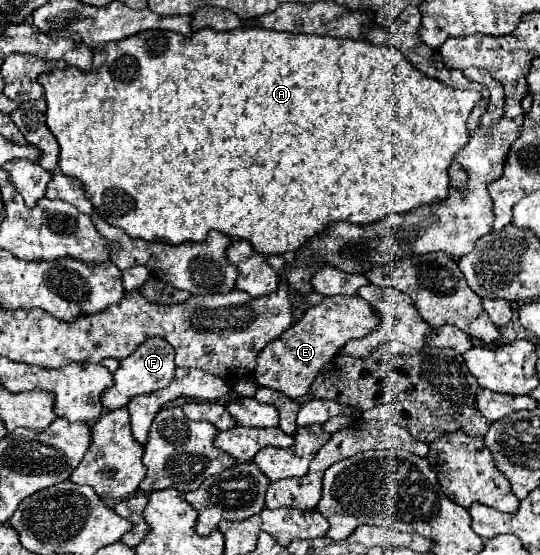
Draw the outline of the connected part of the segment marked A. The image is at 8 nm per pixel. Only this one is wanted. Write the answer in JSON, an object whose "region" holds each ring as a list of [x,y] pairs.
{"region":[[[204,27],[200,31],[194,31],[190,37],[182,37],[180,33],[172,33],[172,31],[146,31],[146,33],[138,33],[130,39],[124,39],[122,43],[108,43],[106,47],[98,47],[98,51],[92,51],[92,53],[94,53],[94,63],[92,63],[90,73],[80,73],[74,67],[66,67],[66,69],[42,73],[40,79],[38,79],[38,83],[44,87],[44,99],[48,103],[46,123],[60,143],[58,165],[60,165],[62,173],[76,177],[82,185],[86,185],[86,193],[88,193],[96,213],[106,223],[120,227],[122,231],[126,231],[132,237],[140,237],[140,239],[148,239],[148,241],[164,241],[164,243],[172,243],[172,245],[180,245],[184,241],[202,241],[208,235],[208,231],[216,229],[216,231],[228,235],[230,239],[244,239],[244,241],[252,243],[254,251],[262,251],[262,255],[284,255],[284,253],[296,253],[298,247],[302,247],[310,237],[320,235],[332,223],[348,221],[348,223],[354,223],[354,225],[370,225],[370,223],[384,219],[390,213],[410,213],[412,209],[418,209],[422,205],[444,201],[448,197],[448,167],[450,167],[450,161],[468,143],[470,137],[468,137],[468,129],[466,129],[466,119],[468,119],[472,107],[482,99],[482,95],[478,91],[452,89],[450,85],[444,85],[444,83],[440,83],[432,77],[426,77],[410,61],[406,61],[406,57],[394,47],[378,47],[378,45],[372,45],[372,43],[366,43],[366,41],[360,41],[360,39],[356,41],[356,39],[334,39],[334,37],[322,37],[322,35],[286,33],[286,31],[274,31],[274,29],[264,29],[264,27],[250,27],[250,29],[238,27],[238,29],[232,29],[232,31],[214,31],[210,27]]]}

